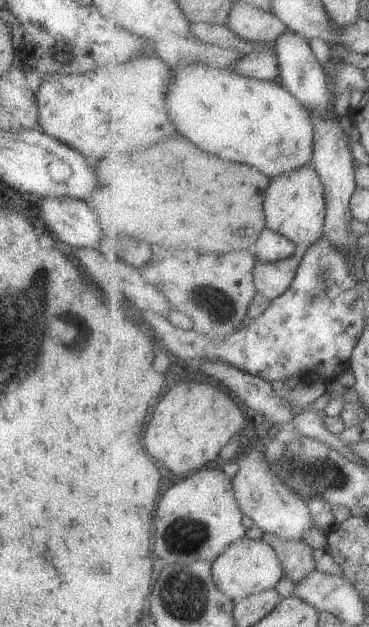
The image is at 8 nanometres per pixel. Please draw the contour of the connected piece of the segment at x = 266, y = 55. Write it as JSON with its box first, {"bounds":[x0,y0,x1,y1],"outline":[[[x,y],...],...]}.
{"bounds":[234,48,281,80],"outline":[[[277,48],[263,49],[246,55],[234,65],[237,73],[245,77],[253,77],[263,80],[280,80],[281,79],[281,59]]]}

